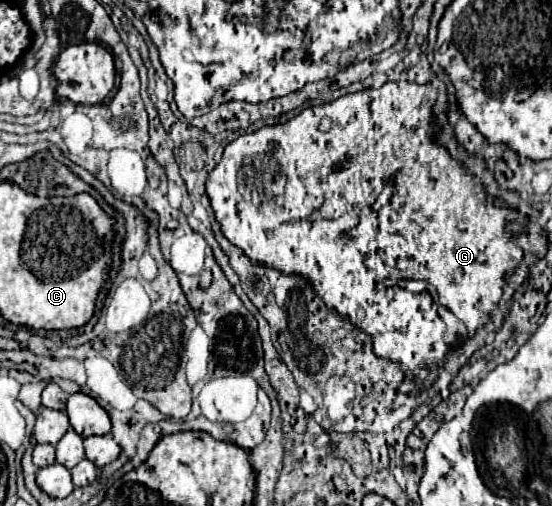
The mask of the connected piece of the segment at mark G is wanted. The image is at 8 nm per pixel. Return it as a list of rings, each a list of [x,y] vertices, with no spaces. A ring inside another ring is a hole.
[[[409,81],[399,83],[385,83],[379,89],[363,89],[359,93],[351,93],[345,97],[339,97],[329,103],[321,103],[317,107],[303,109],[297,117],[293,117],[287,123],[261,127],[255,133],[247,133],[237,137],[225,147],[223,159],[219,165],[209,173],[207,179],[207,195],[211,199],[211,207],[215,211],[215,217],[221,225],[223,235],[235,243],[249,259],[255,259],[257,263],[267,263],[269,267],[279,267],[279,271],[295,271],[303,275],[305,279],[311,279],[311,285],[315,291],[319,291],[319,297],[327,303],[327,307],[335,307],[341,315],[347,315],[351,323],[361,327],[373,337],[373,351],[379,357],[395,359],[403,365],[407,379],[401,383],[401,393],[411,393],[427,387],[431,383],[429,375],[439,369],[439,363],[443,363],[443,355],[447,355],[447,343],[443,339],[447,325],[439,317],[439,305],[449,307],[457,319],[461,319],[468,330],[478,331],[489,318],[491,311],[495,309],[497,301],[503,295],[505,285],[505,273],[511,273],[517,267],[517,261],[521,257],[521,249],[515,245],[513,237],[505,231],[508,222],[523,223],[526,216],[517,215],[517,211],[499,209],[485,203],[485,193],[481,187],[481,181],[477,177],[471,177],[465,173],[465,169],[439,145],[433,141],[433,135],[437,133],[435,123],[431,121],[431,107],[435,103],[435,89],[431,85],[417,85]],[[323,117],[331,119],[331,129],[321,131],[319,123]],[[395,175],[395,191],[389,203],[381,211],[373,211],[373,203],[377,195],[383,191],[383,185]]]

